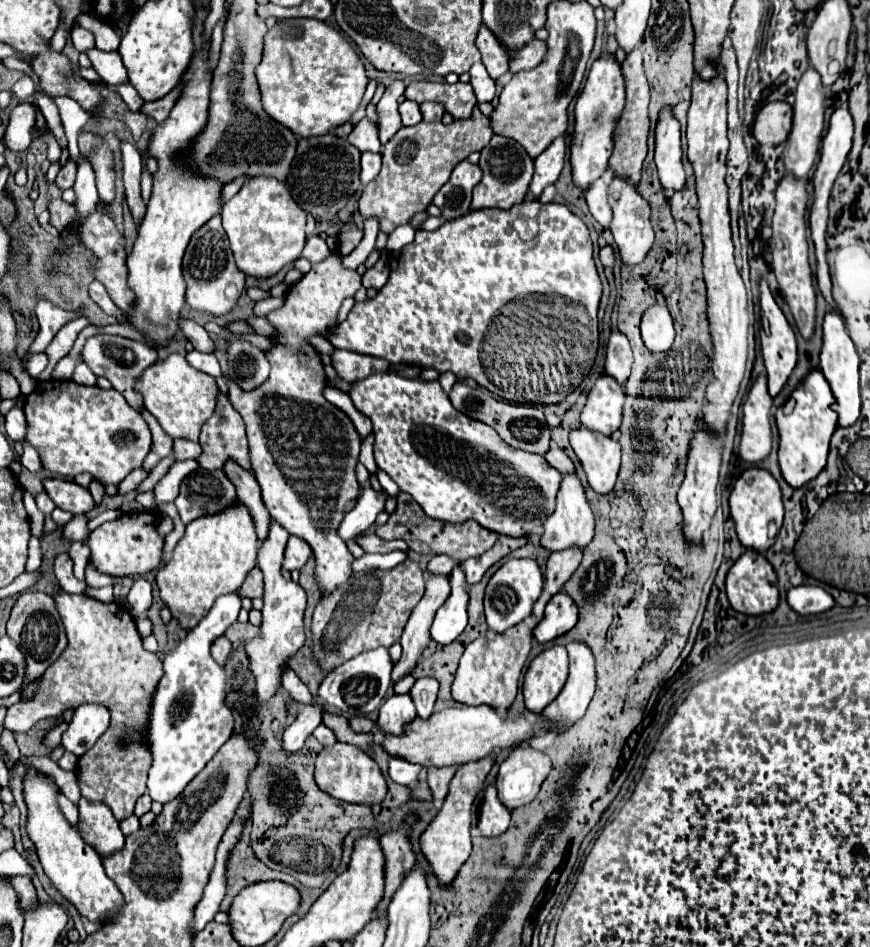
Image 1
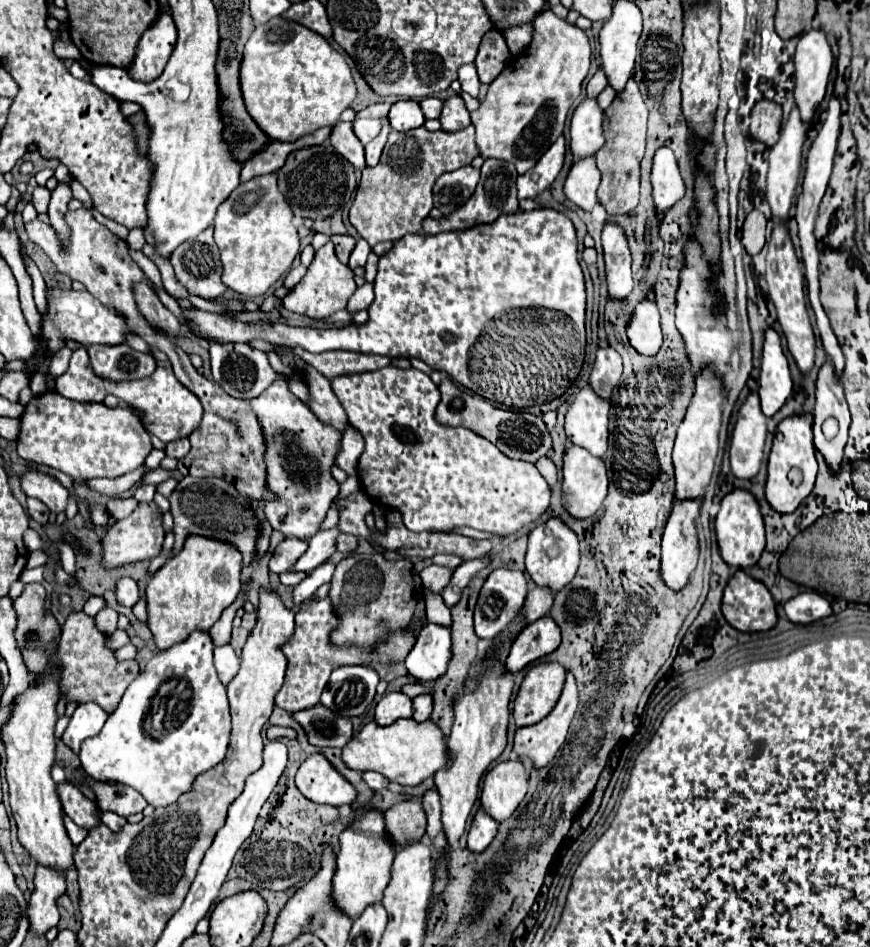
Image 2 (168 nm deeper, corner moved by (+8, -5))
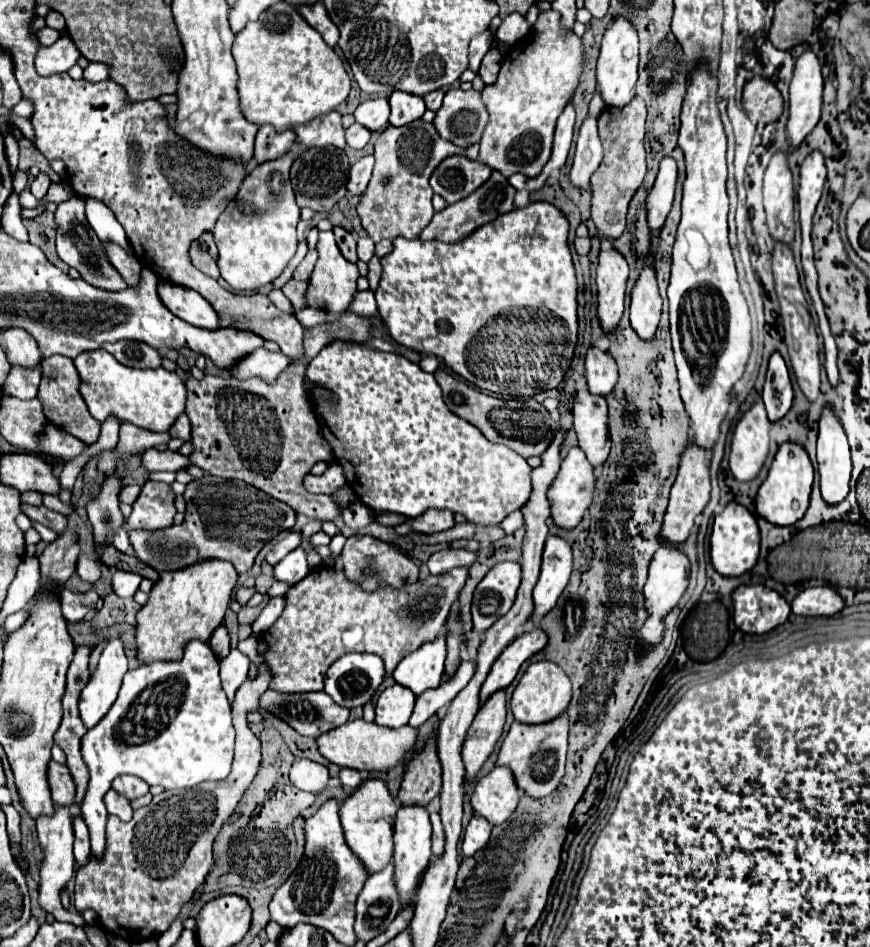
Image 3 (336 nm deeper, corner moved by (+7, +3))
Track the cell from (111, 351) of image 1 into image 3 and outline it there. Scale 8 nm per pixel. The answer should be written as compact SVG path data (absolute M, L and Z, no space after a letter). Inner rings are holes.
M119 340L103 346L109 354L113 354L121 364L131 368L159 368L161 354L145 342L137 340Z

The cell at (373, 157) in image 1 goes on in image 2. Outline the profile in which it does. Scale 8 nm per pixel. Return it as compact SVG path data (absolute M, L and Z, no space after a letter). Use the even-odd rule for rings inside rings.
M338 122L332 128L330 134L330 144L340 152L354 168L364 170L366 168L366 158L364 158L364 146L362 142L354 136L352 132L352 122Z

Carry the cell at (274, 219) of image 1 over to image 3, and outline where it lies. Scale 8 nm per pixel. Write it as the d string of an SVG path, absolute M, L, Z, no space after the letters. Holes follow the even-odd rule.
M285 152L283 156L259 164L243 182L237 198L219 216L213 228L213 240L217 244L219 256L217 266L221 278L233 290L257 290L273 282L295 256L299 206L295 204L295 194L289 184L289 168L297 158Z

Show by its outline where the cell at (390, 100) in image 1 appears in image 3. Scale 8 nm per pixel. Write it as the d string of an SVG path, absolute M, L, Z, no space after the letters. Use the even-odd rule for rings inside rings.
M365 156L359 162L355 162L349 170L349 182L347 182L347 192L351 196L361 196L367 190L367 184L371 180L373 172L373 156Z

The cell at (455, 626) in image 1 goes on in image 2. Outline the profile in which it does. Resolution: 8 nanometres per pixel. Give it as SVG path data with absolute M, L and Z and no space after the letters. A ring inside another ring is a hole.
M428 622L406 656L406 670L418 680L434 680L444 674L450 658L450 626Z

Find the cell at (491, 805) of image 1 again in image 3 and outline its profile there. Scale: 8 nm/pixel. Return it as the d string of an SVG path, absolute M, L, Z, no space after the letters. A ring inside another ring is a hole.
M473 816L463 834L463 854L473 856L477 850L481 850L487 844L489 834L491 834L489 822Z

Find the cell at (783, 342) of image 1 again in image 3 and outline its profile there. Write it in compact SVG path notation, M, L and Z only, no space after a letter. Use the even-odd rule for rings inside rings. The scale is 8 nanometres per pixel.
M773 352L771 360L769 360L769 370L767 370L765 388L763 388L761 399L767 408L771 422L781 420L791 408L793 388L791 388L787 364L779 352Z

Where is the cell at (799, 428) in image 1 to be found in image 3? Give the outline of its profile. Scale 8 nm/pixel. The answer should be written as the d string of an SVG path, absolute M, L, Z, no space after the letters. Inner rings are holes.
M783 444L769 468L767 480L761 484L755 508L761 518L771 522L773 526L791 526L797 520L801 520L807 512L809 506L809 494L811 494L811 484L813 484L813 466L799 444Z

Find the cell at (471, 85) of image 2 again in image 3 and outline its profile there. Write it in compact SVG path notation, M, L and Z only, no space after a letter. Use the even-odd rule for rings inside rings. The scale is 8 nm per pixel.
M485 30L483 34L477 34L471 44L469 44L469 68L473 72L479 70L479 64L483 60L483 56L489 52L491 48L491 42L493 42L493 34L491 30Z

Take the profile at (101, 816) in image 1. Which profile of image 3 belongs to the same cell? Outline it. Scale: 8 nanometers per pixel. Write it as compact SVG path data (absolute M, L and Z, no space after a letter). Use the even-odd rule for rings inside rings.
M55 760L47 766L47 782L51 788L51 798L55 804L73 806L73 780L69 778L69 770Z

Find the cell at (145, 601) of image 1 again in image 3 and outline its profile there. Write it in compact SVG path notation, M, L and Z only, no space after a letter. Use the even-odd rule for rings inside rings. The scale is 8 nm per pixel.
M117 570L113 574L113 580L111 580L113 592L121 598L133 598L133 594L139 588L139 582L141 582L139 574L129 574L129 572L123 572L123 570Z

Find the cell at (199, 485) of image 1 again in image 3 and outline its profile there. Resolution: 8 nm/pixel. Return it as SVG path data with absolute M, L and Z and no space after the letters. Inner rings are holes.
M205 474L203 478L187 484L185 500L187 512L185 520L171 530L131 530L129 540L135 550L135 556L147 566L159 572L173 572L193 566L203 560L227 560L235 566L237 576L251 570L255 556L259 550L275 538L283 530L291 530L295 526L297 512L275 498L271 498L271 514L257 510L259 502L251 502L251 494L263 494L257 488L251 488L239 480L225 480L219 476ZM255 504L255 508L251 508Z

